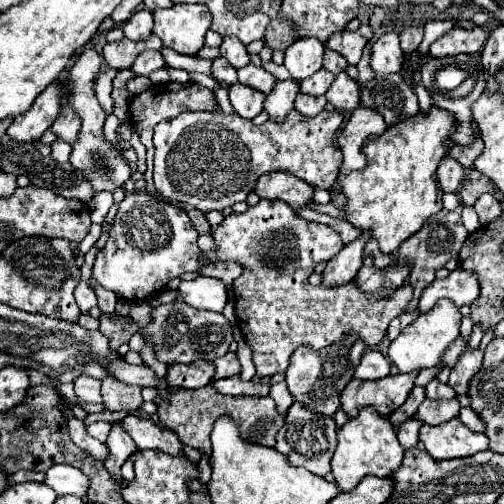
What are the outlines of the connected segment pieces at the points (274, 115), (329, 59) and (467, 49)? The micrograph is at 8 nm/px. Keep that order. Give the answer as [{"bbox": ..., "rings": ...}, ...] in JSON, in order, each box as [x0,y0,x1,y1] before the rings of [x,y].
[{"bbox":[265,80,299,122],"rings":[[[283,80],[273,88],[273,94],[265,98],[265,110],[273,122],[285,122],[289,112],[295,108],[295,96],[299,94],[299,86],[295,80]]]},{"bbox":[323,50,349,74],"rings":[[[325,50],[325,56],[323,56],[323,68],[325,68],[325,70],[329,70],[329,72],[333,72],[333,74],[339,74],[339,72],[343,72],[347,66],[349,66],[349,64],[347,64],[347,60],[345,60],[341,54],[337,54],[337,52],[333,52],[333,50]]]},{"bbox":[429,26,487,58],"rings":[[[461,26],[451,28],[449,32],[445,32],[441,38],[437,38],[431,48],[429,54],[433,58],[445,58],[445,56],[455,56],[455,54],[475,54],[483,48],[487,40],[487,32],[479,26],[467,30]]]}]

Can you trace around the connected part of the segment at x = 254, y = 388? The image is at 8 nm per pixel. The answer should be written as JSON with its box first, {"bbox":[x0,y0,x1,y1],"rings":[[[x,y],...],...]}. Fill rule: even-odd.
{"bbox":[213,374,269,396],"rings":[[[239,374],[213,380],[213,386],[219,394],[229,394],[229,396],[267,396],[269,394],[269,384],[243,382]]]}

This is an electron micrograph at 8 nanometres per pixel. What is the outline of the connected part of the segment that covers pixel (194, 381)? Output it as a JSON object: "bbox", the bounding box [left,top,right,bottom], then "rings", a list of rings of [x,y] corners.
{"bbox":[167,360,215,388],"rings":[[[201,360],[201,362],[191,362],[191,364],[173,364],[167,370],[167,384],[177,386],[177,388],[201,388],[207,386],[215,376],[215,366],[213,362]]]}

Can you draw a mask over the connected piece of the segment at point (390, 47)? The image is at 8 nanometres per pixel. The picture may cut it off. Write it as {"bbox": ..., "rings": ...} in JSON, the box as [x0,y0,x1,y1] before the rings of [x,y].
{"bbox":[371,32,403,74],"rings":[[[385,32],[373,44],[371,68],[375,70],[375,74],[391,74],[403,68],[403,52],[399,48],[397,32]]]}

